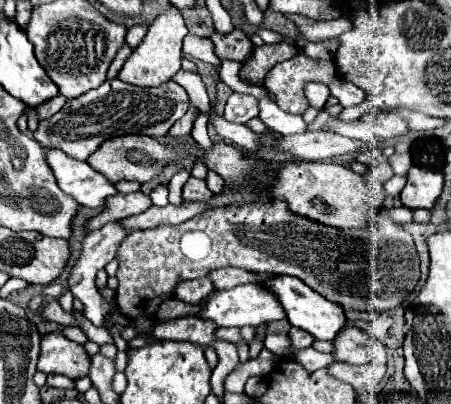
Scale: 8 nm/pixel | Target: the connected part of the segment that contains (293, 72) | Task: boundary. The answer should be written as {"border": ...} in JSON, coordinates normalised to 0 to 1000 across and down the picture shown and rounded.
{"border":[[[672,129],[654,134],[645,149],[619,153],[588,188],[588,218],[610,238],[614,257],[632,277],[672,282],[685,252],[672,233],[681,203],[729,208],[743,193],[743,158],[734,149],[694,149]]]}

